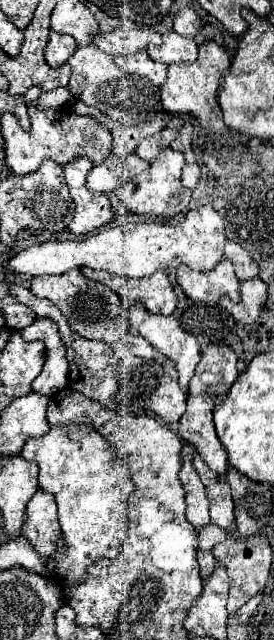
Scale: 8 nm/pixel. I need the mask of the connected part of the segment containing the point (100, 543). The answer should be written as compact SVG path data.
M66 424L52 426L44 436L32 438L24 444L18 454L24 460L32 460L40 468L40 490L54 496L58 504L58 520L62 528L64 548L54 554L54 576L64 590L74 588L84 582L88 576L88 566L98 558L114 558L120 552L120 544L124 544L124 536L128 532L128 496L134 490L128 464L114 452L104 436L100 436L94 428L84 424Z

